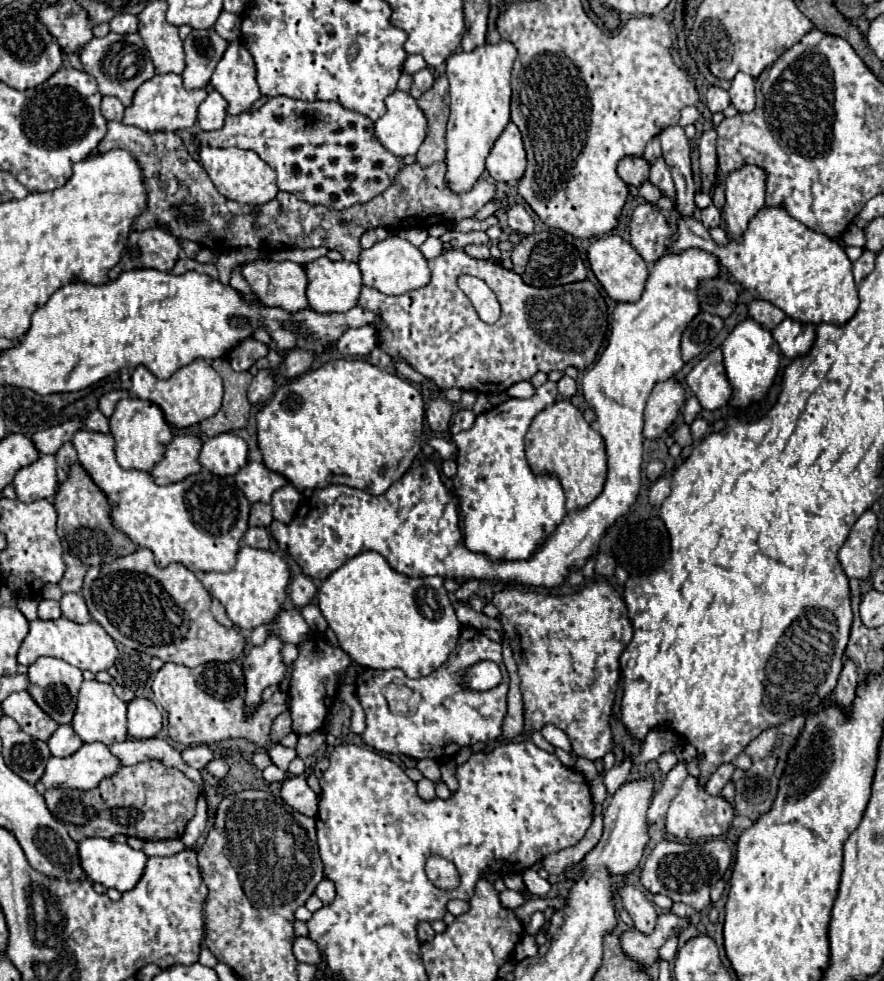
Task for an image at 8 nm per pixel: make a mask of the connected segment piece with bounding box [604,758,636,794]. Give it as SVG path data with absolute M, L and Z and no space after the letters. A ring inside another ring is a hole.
M636 758L634 760L622 760L620 766L614 766L610 772L606 772L604 784L606 784L608 794L614 794L624 784L624 780L626 780L626 776L628 776L628 772L630 772L634 762L636 762Z

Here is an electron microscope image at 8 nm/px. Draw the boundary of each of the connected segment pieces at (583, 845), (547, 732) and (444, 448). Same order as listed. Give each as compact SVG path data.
M594 816L592 820L592 826L588 828L586 836L572 848L566 848L566 850L560 850L560 852L554 852L554 854L548 854L544 858L544 868L548 874L562 874L564 868L580 862L598 842L600 842L600 836L602 836L602 816Z
M544 726L542 728L542 736L554 746L554 748L562 748L562 750L566 750L566 752L572 752L572 746L570 746L570 742L568 742L568 738L566 738L566 734L560 730L560 728L556 728L556 726Z
M430 438L428 444L440 454L442 460L454 460L454 452L456 452L456 449L450 441L443 438Z

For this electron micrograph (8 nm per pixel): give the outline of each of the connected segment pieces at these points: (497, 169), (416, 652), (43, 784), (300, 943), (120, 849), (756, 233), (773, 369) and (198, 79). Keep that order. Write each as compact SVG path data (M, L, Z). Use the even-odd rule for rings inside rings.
M510 122L486 158L486 170L496 182L518 180L526 168L526 152L520 130Z
M362 552L332 572L318 590L318 606L334 630L340 648L354 662L376 670L400 668L408 678L422 678L434 672L448 658L460 634L460 622L444 590L444 578L408 578L392 570L378 552Z
M90 742L68 758L52 756L44 768L38 788L92 790L96 788L96 784L100 784L102 778L112 776L112 772L116 772L118 768L120 762L108 752L106 744Z
M296 938L294 940L294 956L298 962L316 964L320 960L320 950L314 940L310 938Z
M84 838L78 844L78 854L80 854L80 866L88 880L98 882L104 888L116 888L118 892L128 892L138 884L148 860L148 856L142 850L134 850L128 844L106 838Z
M762 208L750 220L748 230L724 246L716 244L708 228L696 218L680 218L678 240L666 254L680 254L690 248L714 254L754 298L774 304L796 322L844 326L858 310L858 292L846 252L828 236L820 236L802 226L782 208Z
M746 318L728 334L728 338L722 344L722 352L724 352L726 376L732 386L730 406L748 408L748 406L764 400L776 378L778 364L780 364L780 350L778 350L778 344L774 342L772 334L766 328L762 328L760 324L756 324L754 320Z
M214 28L192 30L184 40L184 52L186 52L186 70L182 74L184 88L188 90L206 88L226 48L228 42Z

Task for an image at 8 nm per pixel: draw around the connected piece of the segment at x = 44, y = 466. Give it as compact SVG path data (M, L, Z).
M40 456L30 466L18 470L14 478L14 490L18 500L34 502L34 500L54 500L58 488L56 480L56 458L54 456Z

